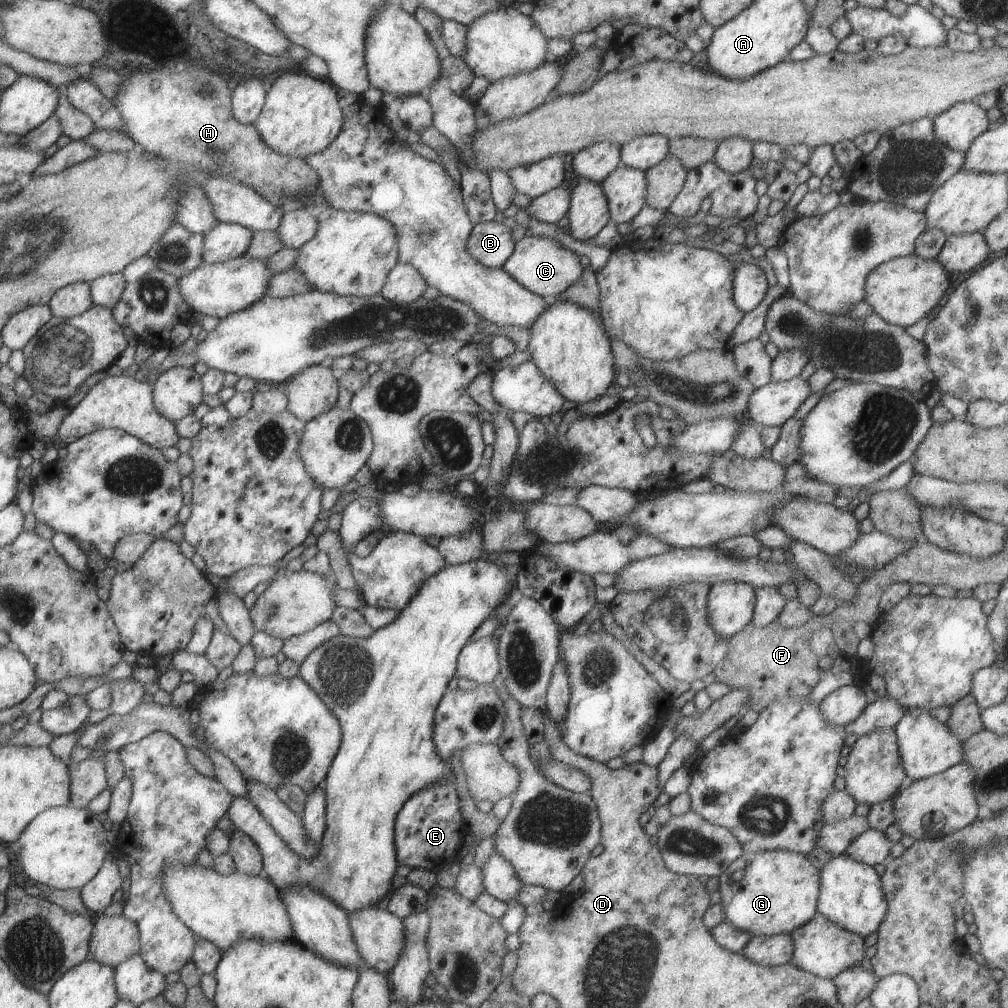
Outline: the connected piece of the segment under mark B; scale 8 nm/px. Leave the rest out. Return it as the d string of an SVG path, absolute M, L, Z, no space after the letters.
M495 221L476 223L466 242L468 254L487 267L503 268L512 256L515 242L512 230Z

